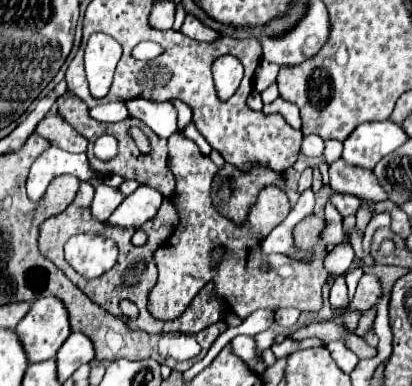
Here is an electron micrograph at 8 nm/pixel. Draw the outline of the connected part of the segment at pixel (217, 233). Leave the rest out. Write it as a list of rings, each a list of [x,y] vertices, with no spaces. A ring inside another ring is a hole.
[[[180,131],[174,133],[168,139],[168,161],[176,177],[176,189],[170,199],[178,209],[180,225],[176,233],[154,255],[158,265],[158,283],[148,295],[148,311],[156,319],[180,317],[180,313],[184,313],[196,293],[204,287],[202,275],[206,283],[214,281],[214,295],[226,299],[230,311],[236,313],[240,319],[248,317],[256,309],[276,311],[280,307],[296,307],[300,311],[318,311],[322,307],[322,285],[330,275],[324,267],[324,257],[328,255],[328,251],[326,245],[320,241],[320,233],[326,227],[324,219],[312,215],[294,227],[296,247],[316,249],[316,257],[312,263],[295,261],[282,254],[266,255],[262,253],[262,243],[266,235],[290,213],[290,203],[282,189],[274,185],[262,189],[256,203],[248,211],[246,221],[242,225],[236,225],[214,207],[212,181],[218,173],[218,167],[212,163],[210,157],[200,155],[194,141],[190,141]],[[216,247],[224,249],[224,257],[220,257],[220,261],[210,257],[210,251],[214,251]],[[288,265],[290,275],[282,275],[282,269]]]

